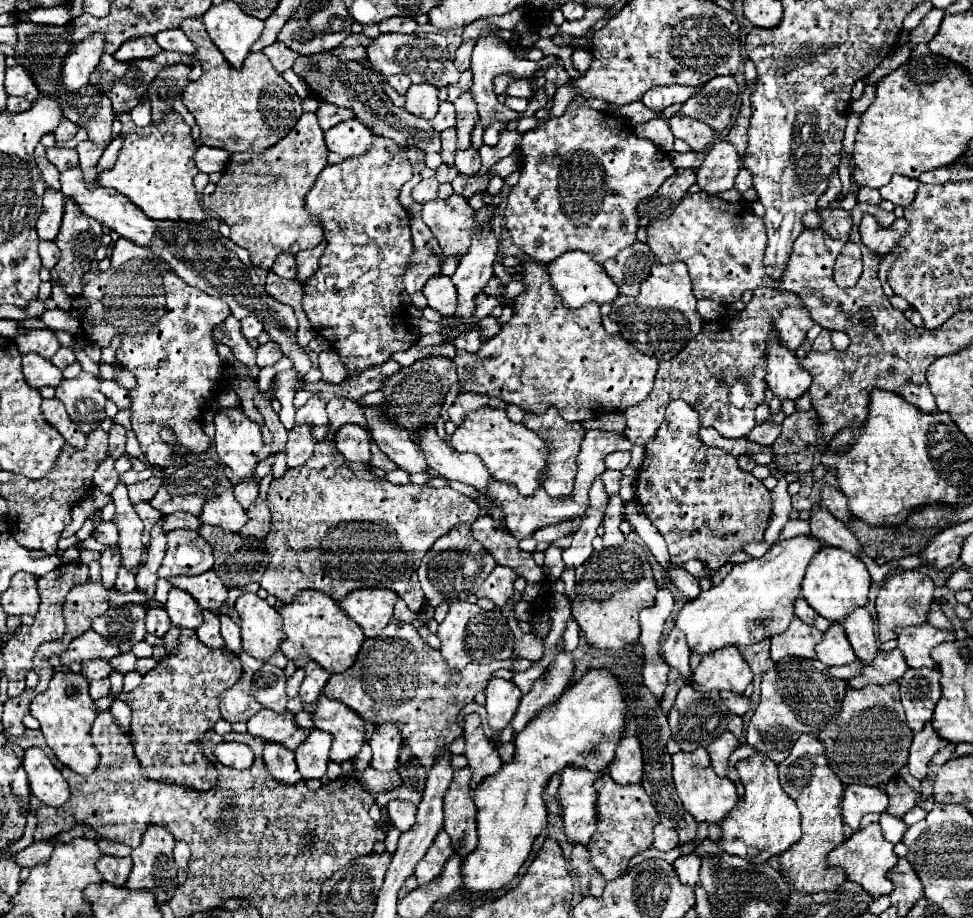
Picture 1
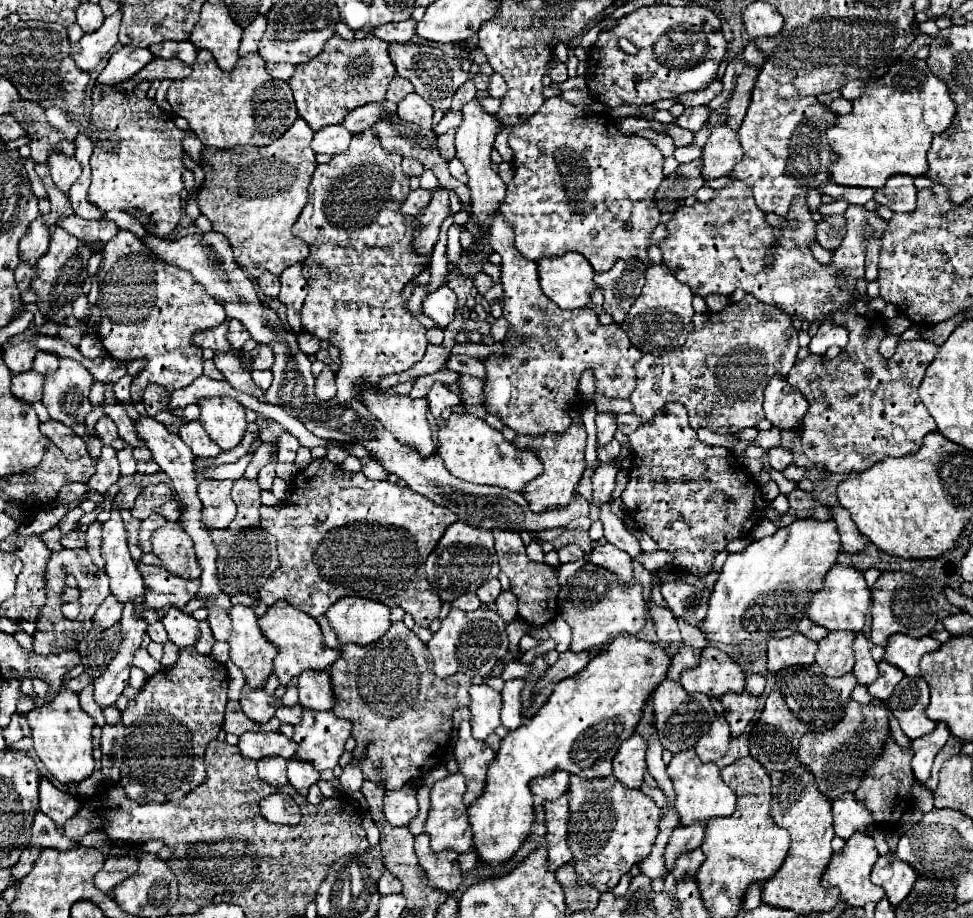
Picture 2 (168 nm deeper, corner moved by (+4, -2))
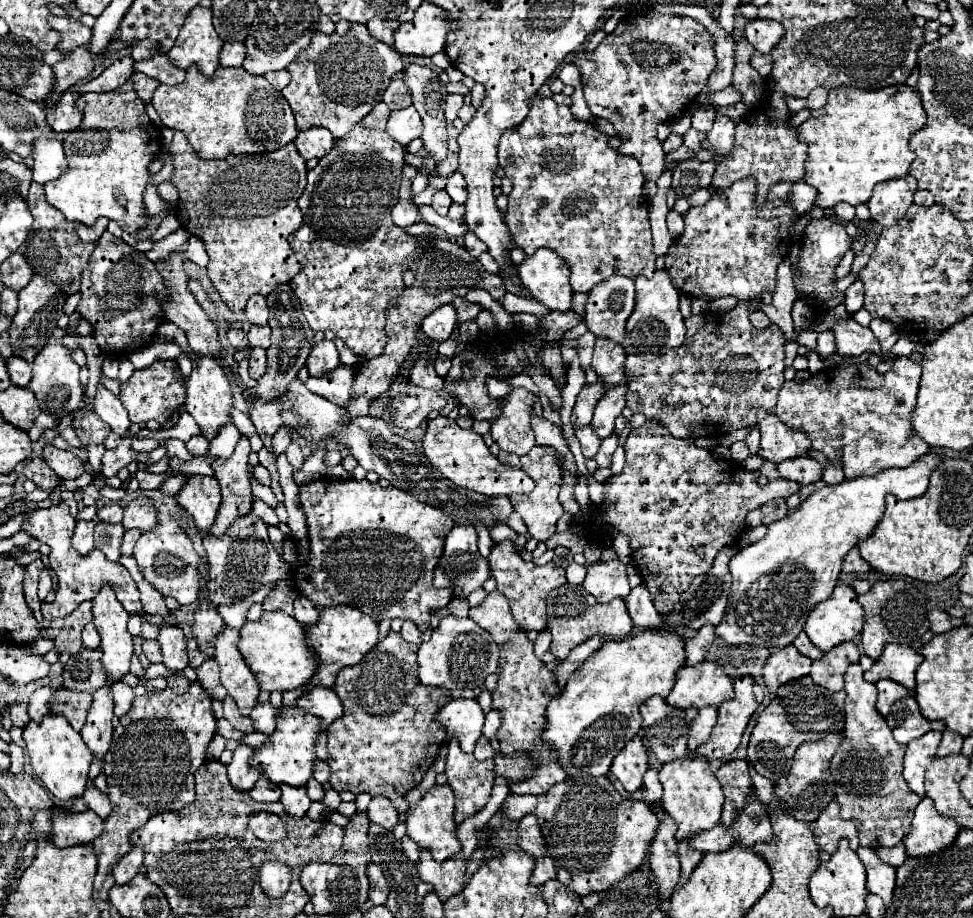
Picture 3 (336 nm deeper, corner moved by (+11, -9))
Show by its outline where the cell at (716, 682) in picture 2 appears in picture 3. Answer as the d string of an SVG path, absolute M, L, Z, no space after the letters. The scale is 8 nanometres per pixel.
M703 661L693 667L683 667L677 673L677 681L669 697L665 699L671 707L709 707L733 699L733 683L725 671L713 663Z

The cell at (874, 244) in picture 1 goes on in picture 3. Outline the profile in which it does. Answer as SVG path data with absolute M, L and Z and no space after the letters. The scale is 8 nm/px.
M857 279L845 293L845 309L849 315L857 313L861 307L863 307L863 287L861 287L861 281Z

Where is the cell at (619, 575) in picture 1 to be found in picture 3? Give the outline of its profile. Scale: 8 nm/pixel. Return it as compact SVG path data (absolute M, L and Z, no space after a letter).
M563 583L561 587L557 587L547 595L547 617L549 617L547 631L551 631L553 635L549 651L559 661L563 661L573 647L577 647L579 643L587 641L597 633L601 633L605 639L625 639L633 631L633 621L625 611L623 599L613 599L607 605L601 605L595 599L591 599L591 595L585 595L581 585L569 585L569 583Z

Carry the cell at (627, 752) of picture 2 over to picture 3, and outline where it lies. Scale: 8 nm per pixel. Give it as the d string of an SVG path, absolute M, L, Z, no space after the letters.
M635 735L623 747L623 751L613 759L611 771L623 783L627 793L635 793L643 783L643 775L645 775L647 767L649 767L647 747L645 747L643 739L639 735Z

